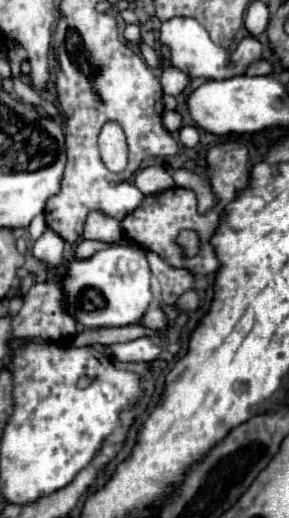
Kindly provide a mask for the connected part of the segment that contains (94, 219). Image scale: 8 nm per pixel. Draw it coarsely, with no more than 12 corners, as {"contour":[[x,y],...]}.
{"contour":[[91,213],[85,221],[83,239],[119,243],[117,219]]}

